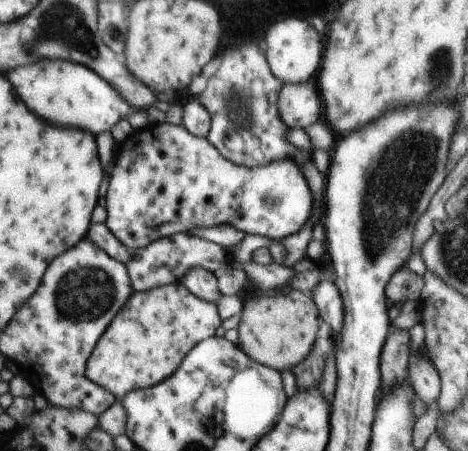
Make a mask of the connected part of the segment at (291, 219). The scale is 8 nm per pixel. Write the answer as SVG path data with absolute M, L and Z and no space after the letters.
M164 122L161 124L149 123L141 130L135 130L130 138L125 142L118 143L116 151L113 170L109 179L109 186L107 189L106 206L107 219L105 224L108 229L114 234L114 237L121 241L129 250L135 252L137 249L146 247L149 243L157 239L168 237L178 232L188 233L196 227L214 227L217 225L230 224L246 234L254 234L259 236L266 236L274 240L282 240L288 235L298 233L302 226L312 217L312 209L314 209L314 195L308 186L308 181L304 174L302 174L301 167L292 159L284 158L273 161L270 164L263 166L256 166L255 168L239 166L237 163L222 157L215 145L210 143L207 138L196 137L192 135L184 126L177 126Z

